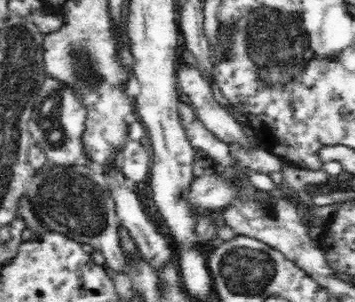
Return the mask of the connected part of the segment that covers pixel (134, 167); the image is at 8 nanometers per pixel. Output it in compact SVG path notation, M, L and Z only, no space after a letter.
M139 141L125 143L120 153L119 168L122 174L135 183L144 181L149 173L149 148Z

